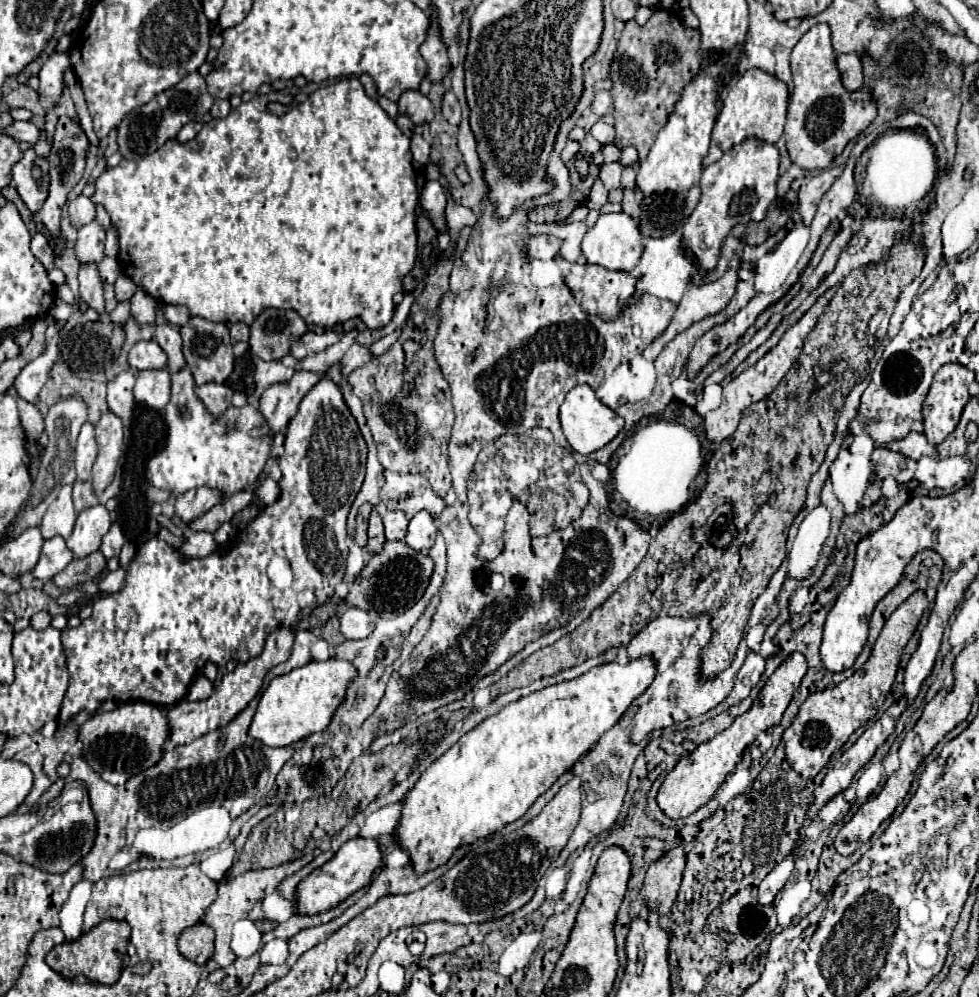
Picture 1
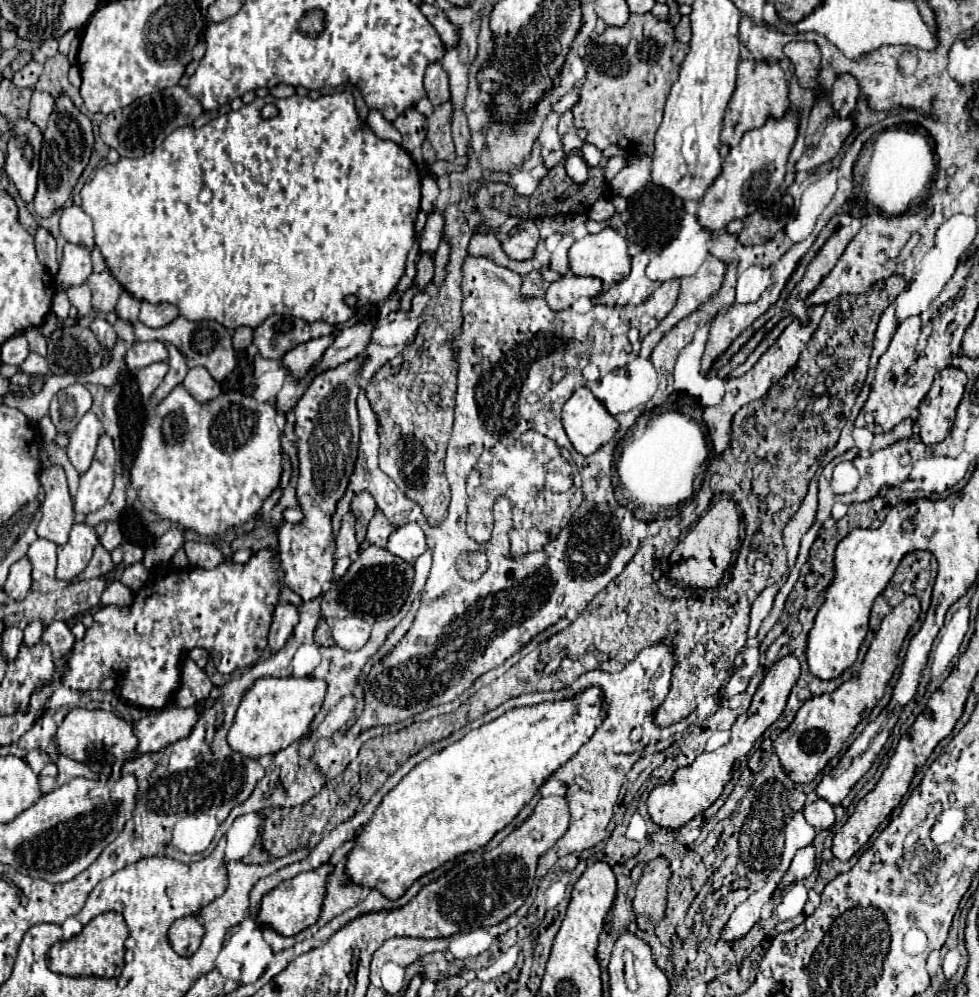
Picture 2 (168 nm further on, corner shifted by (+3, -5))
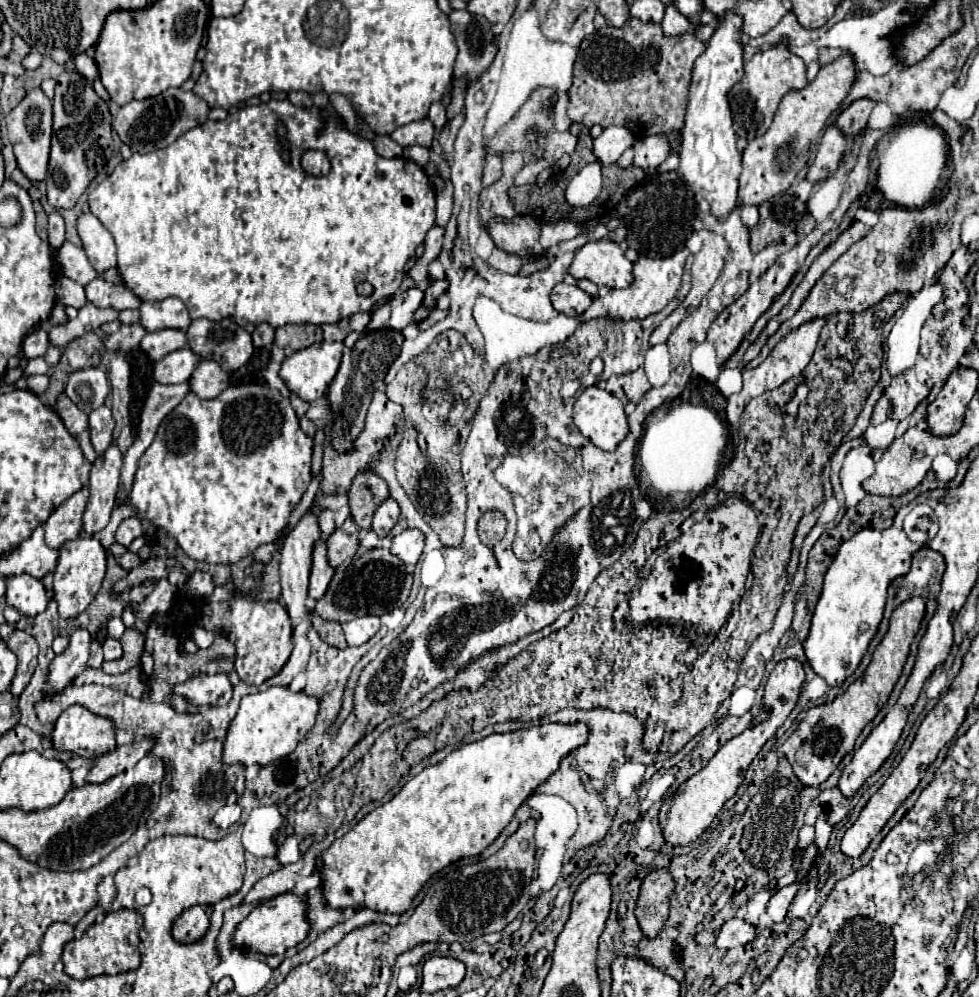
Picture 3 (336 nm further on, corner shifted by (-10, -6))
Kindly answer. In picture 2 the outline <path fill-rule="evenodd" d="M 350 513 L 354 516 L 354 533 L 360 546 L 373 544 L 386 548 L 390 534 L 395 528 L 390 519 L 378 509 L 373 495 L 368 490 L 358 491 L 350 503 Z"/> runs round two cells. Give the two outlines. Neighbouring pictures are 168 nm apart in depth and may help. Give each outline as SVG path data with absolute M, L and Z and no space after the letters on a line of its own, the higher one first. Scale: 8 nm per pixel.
M368 490L358 491L358 494L354 495L353 500L351 500L350 513L354 516L354 533L358 544L362 547L366 544L366 526L377 509L377 503Z
M381 509L374 511L374 516L369 520L366 526L366 544L386 548L390 534L393 534L395 528L390 523L390 519L385 518Z

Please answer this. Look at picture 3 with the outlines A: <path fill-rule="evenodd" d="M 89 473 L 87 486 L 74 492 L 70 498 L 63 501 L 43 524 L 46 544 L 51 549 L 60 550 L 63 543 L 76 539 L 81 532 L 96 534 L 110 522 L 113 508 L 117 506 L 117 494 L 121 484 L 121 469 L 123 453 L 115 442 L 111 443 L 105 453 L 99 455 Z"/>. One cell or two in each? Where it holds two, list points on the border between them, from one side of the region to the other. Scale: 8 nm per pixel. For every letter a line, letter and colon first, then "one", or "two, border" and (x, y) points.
A: two, border (87, 485), (88, 498), (82, 513), (83, 531)

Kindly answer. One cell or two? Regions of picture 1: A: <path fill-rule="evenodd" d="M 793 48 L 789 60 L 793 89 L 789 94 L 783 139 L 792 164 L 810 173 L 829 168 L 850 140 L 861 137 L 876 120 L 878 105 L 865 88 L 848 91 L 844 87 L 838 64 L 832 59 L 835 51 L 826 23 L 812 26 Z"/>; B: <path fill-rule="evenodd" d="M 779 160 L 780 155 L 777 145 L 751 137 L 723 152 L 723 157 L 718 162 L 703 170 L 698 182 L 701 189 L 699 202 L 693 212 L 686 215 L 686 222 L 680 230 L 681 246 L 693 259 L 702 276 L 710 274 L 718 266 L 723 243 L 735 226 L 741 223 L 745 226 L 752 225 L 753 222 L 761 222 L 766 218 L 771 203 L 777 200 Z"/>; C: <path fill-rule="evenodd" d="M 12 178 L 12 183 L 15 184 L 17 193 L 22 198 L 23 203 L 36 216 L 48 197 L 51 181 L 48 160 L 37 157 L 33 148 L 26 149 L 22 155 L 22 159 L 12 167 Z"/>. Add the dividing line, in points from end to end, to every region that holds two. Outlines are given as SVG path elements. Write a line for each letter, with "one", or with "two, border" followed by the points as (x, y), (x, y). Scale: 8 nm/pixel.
A: one
B: one
C: one

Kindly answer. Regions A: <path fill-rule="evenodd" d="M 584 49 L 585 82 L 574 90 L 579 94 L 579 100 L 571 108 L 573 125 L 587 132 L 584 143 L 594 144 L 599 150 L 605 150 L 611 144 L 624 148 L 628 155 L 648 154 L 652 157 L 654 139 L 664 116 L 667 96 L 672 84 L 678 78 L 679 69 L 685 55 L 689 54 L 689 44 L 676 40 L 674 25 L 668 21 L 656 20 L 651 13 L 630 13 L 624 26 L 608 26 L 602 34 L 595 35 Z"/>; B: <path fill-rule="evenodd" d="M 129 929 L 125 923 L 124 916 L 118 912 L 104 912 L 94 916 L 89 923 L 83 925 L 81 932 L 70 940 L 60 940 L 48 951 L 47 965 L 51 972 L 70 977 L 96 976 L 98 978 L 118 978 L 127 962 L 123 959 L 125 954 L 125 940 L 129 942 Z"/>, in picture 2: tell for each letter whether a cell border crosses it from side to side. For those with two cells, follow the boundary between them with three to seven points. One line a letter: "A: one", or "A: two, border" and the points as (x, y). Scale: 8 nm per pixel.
A: one
B: one

